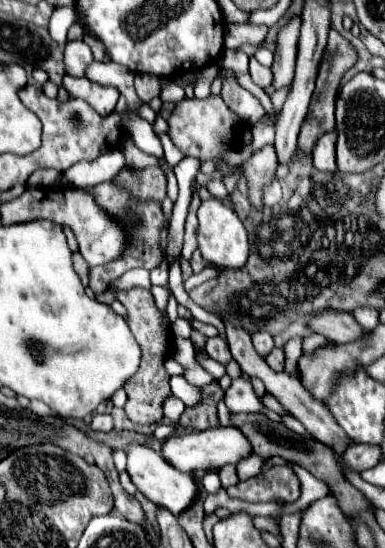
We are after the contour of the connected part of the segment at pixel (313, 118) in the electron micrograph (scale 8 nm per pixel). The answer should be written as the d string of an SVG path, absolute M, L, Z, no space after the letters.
M330 31L328 45L324 51L326 53L324 53L324 61L322 61L322 67L320 67L320 73L316 79L316 89L314 89L314 95L310 101L310 109L308 109L308 115L302 123L302 131L298 135L298 155L310 155L318 137L322 137L324 133L330 133L334 129L334 101L338 95L340 79L358 61L358 53L356 53L354 45L348 39L344 39L338 31Z

